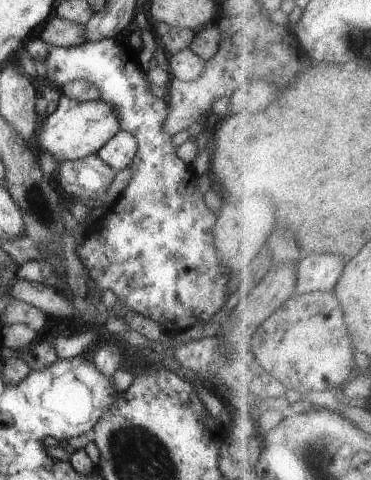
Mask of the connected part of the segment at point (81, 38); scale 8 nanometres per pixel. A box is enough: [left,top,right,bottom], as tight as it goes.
[41,14,85,47]

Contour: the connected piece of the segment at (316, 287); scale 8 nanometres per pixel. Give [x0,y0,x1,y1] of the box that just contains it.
[297,254,348,295]

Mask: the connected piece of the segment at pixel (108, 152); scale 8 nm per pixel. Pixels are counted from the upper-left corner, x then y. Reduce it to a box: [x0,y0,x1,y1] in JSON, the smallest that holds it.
[96,131,137,170]

